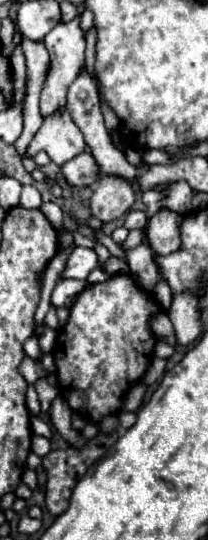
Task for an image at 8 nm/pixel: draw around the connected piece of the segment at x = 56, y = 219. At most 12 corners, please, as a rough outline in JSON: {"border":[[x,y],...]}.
{"border":[[43,202],[40,210],[55,229],[63,224],[64,213],[54,202]]}

